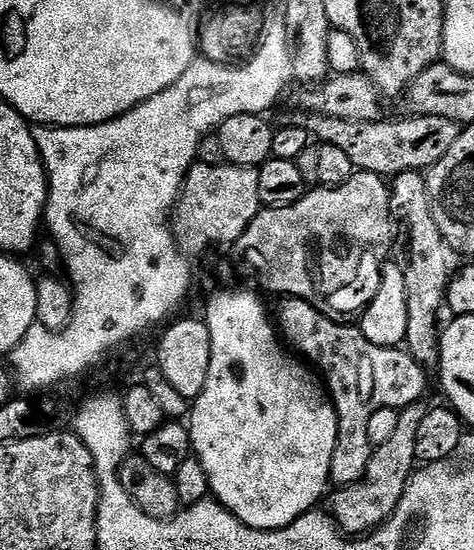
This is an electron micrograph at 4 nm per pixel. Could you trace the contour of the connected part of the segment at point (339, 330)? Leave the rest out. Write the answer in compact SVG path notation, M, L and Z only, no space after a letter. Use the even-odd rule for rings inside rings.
M286 297L283 302L278 309L278 317L276 313L277 328L285 344L320 374L338 416L338 438L330 468L331 482L338 487L351 485L362 478L370 462L369 419L381 409L401 411L423 400L427 396L427 372L405 348L380 347L367 339L361 328L341 325L338 322L341 320L323 313L299 297Z

